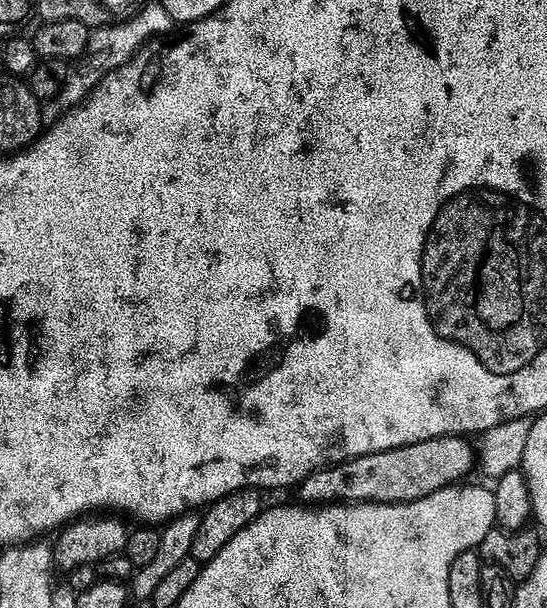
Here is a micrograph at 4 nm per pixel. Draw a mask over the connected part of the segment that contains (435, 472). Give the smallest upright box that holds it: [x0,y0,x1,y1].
[297,435,476,507]

